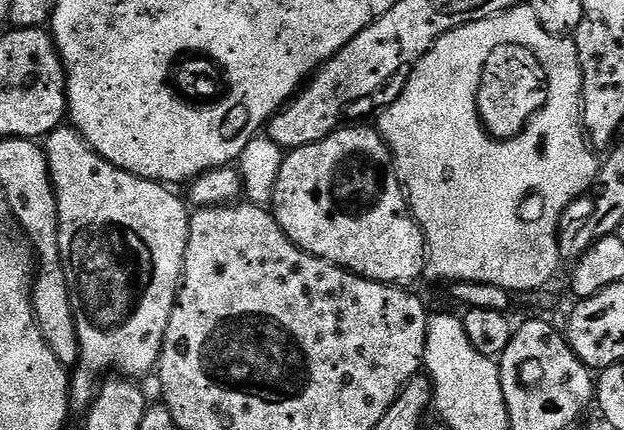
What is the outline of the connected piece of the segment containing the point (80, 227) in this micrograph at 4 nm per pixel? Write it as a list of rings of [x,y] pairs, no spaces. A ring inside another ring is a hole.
[[[71,125],[57,127],[55,131],[47,135],[46,142],[42,148],[48,156],[49,173],[52,174],[53,189],[57,197],[58,241],[61,247],[61,261],[64,263],[66,279],[69,283],[69,295],[72,298],[73,315],[74,321],[77,323],[78,345],[80,346],[80,359],[77,360],[74,370],[70,375],[70,403],[73,408],[81,407],[81,409],[84,409],[96,397],[98,380],[101,377],[107,376],[110,372],[118,372],[126,377],[140,377],[136,375],[148,375],[151,371],[153,374],[157,370],[160,354],[164,348],[166,325],[170,325],[170,313],[174,309],[176,296],[180,293],[180,285],[184,278],[184,258],[188,248],[190,207],[184,199],[185,204],[172,192],[175,190],[171,186],[155,183],[137,175],[131,175],[114,165],[110,165],[110,161],[106,161],[101,157],[76,132],[76,128]]]

